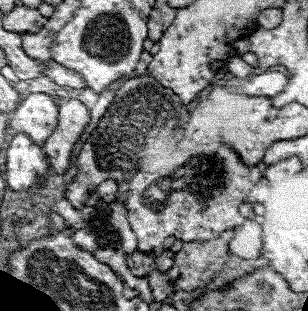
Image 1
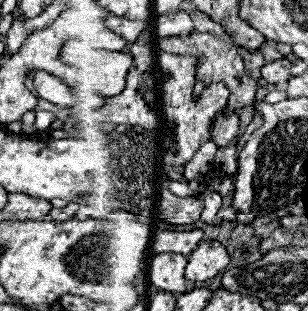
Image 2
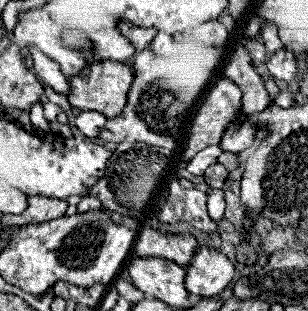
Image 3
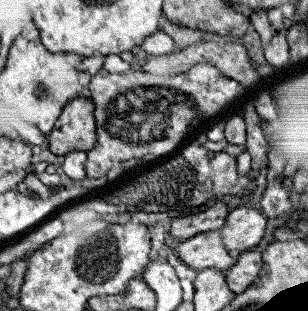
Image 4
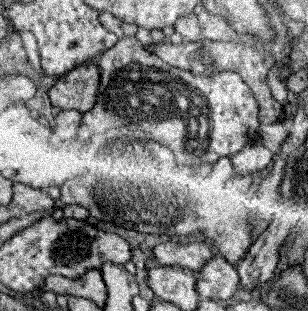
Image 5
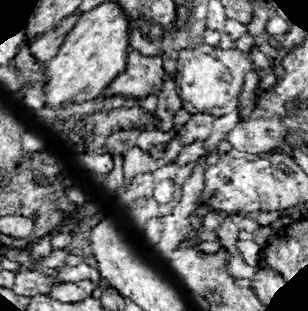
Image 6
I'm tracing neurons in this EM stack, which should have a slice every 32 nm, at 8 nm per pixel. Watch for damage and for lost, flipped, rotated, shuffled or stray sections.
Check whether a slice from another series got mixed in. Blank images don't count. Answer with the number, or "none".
6

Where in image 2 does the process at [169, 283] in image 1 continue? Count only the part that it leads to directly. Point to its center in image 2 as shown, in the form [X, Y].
[220, 62]

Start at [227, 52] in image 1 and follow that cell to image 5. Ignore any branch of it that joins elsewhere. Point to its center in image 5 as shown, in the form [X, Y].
[36, 166]

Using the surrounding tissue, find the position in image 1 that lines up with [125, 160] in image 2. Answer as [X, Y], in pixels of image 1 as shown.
[156, 112]

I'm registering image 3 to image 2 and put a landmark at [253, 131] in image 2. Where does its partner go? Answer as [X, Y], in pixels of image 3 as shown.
[266, 137]

